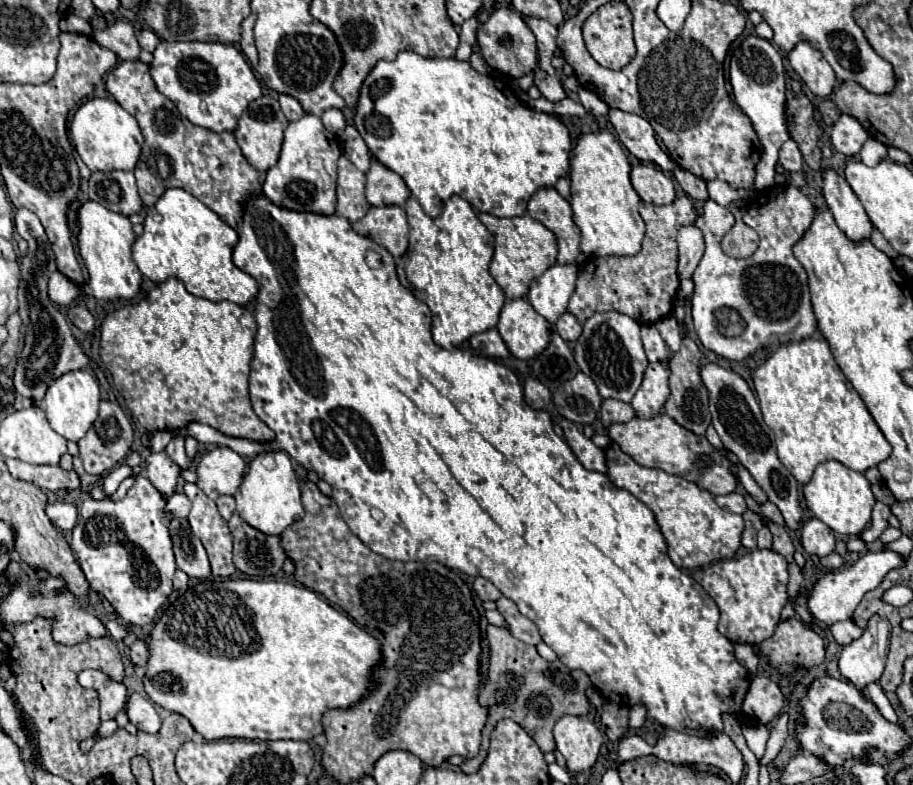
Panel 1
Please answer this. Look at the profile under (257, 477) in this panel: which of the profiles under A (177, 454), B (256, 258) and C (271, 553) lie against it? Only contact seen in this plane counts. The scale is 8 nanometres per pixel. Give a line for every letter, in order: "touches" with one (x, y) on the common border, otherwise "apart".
A: apart
B: touches (283, 452)
C: touches (253, 526)

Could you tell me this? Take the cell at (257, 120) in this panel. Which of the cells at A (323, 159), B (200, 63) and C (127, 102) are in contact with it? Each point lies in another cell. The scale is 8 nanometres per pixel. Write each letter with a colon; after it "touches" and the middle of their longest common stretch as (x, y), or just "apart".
A: touches (281, 147)
B: touches (245, 109)
C: touches (243, 153)

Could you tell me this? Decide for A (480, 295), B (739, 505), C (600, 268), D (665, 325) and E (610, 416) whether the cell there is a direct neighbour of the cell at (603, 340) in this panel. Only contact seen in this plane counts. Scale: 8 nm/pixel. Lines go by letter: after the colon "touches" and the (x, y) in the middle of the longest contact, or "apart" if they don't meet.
A: apart
B: apart
C: touches (617, 312)
D: apart
E: touches (617, 399)

